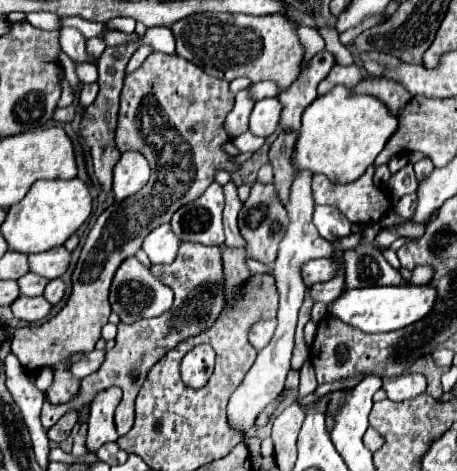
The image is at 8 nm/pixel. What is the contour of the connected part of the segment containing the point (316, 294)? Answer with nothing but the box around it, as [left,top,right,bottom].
[310,266,346,304]

